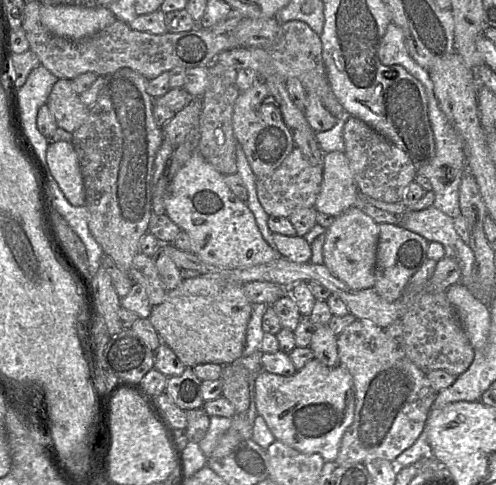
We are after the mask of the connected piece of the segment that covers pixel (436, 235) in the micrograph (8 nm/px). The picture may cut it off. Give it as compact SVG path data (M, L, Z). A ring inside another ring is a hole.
M434 206L422 211L408 212L399 225L429 242L440 243L445 256L457 260L461 269L460 282L465 286L476 281L476 259L471 247L454 229L454 219Z

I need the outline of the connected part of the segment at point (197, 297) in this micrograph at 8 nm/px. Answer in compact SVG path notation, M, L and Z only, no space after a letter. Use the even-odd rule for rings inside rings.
M202 274L199 277L183 279L178 286L168 291L161 304L152 307L148 318L162 343L168 345L186 367L206 363L231 364L243 353L252 313L253 303L246 296L243 284L245 283L224 278L219 274Z

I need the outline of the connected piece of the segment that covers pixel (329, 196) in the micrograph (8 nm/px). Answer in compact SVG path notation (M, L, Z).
M344 152L324 154L323 181L314 208L337 217L355 207L359 189Z

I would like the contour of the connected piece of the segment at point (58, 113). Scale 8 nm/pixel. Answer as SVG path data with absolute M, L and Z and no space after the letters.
M58 79L53 85L47 103L57 127L73 133L86 120L89 107L84 105L70 79Z

